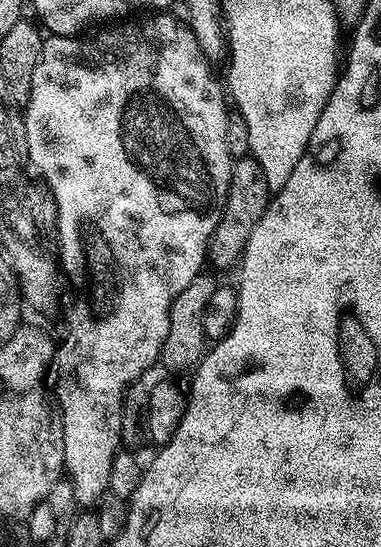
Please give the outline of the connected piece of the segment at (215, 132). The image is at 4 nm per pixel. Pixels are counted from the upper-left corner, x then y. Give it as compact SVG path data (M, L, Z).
M176 16L156 18L156 22L144 22L144 26L128 26L128 30L112 30L112 34L100 34L100 38L89 33L87 42L70 34L45 37L44 52L34 68L30 100L22 110L28 161L33 167L36 165L40 169L39 177L43 185L52 191L56 201L58 262L62 267L63 277L65 274L69 284L76 289L76 295L64 314L64 339L61 342L59 339L54 350L54 402L58 407L58 433L64 447L64 465L74 488L76 505L80 508L95 507L108 490L110 464L114 464L114 456L121 449L124 436L124 393L142 371L153 369L161 361L163 342L170 332L171 305L174 304L175 297L205 269L208 237L212 235L214 228L218 228L218 220L224 214L228 195L234 160L226 148L226 124L230 113L226 90L221 79L220 82L216 79L216 74L212 71L213 63L204 54L191 26L181 19L180 22Z

